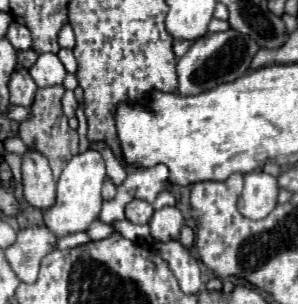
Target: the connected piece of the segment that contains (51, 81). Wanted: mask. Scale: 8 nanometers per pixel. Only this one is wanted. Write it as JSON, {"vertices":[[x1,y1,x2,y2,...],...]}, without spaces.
{"vertices":[[46,52,46,54,40,54,38,60,28,68,28,74,42,88,42,86,62,84,66,70,64,70,64,66,62,66,62,62,58,60,56,54]]}

